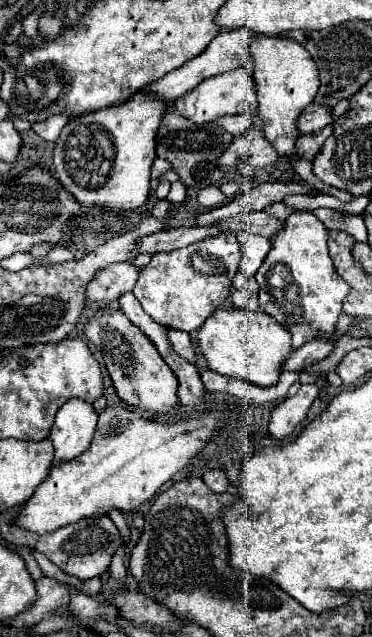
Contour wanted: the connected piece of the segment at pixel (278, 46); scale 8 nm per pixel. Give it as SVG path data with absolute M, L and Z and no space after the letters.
M258 34L252 44L248 46L248 58L250 62L244 67L250 70L254 82L256 82L256 96L258 96L258 116L264 122L266 134L274 144L278 144L280 156L294 156L294 120L298 120L300 112L314 100L320 80L318 80L318 68L306 48L302 44L282 38L282 36L266 36Z

